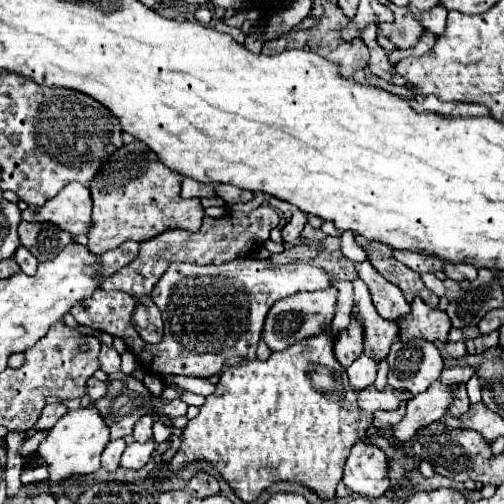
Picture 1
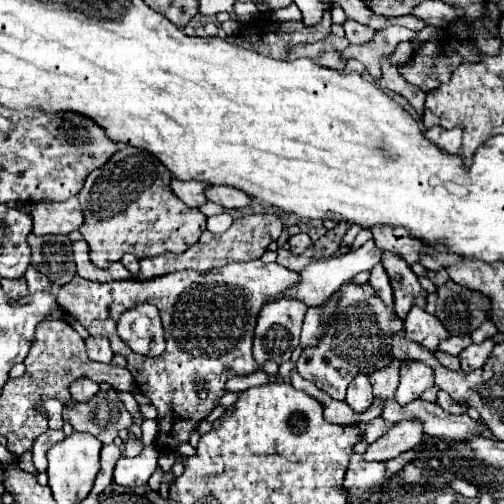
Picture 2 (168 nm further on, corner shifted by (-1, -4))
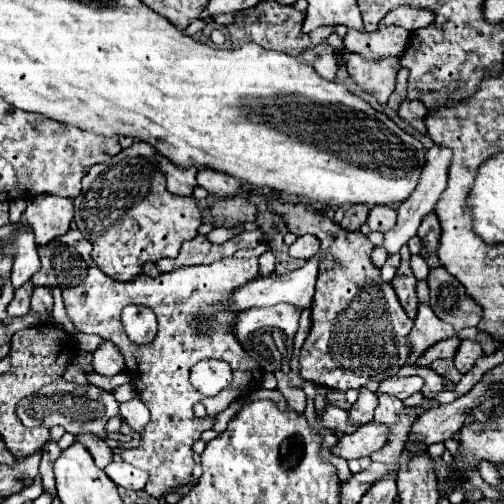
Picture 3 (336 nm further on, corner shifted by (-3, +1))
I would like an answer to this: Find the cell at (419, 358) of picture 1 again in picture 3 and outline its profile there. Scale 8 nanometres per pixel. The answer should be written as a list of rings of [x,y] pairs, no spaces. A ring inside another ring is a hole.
[[[411,375],[411,377],[401,377],[399,381],[383,381],[379,385],[379,391],[381,393],[389,393],[389,395],[395,395],[399,397],[401,401],[407,399],[409,395],[421,391],[423,387],[423,379],[417,377],[417,375]]]

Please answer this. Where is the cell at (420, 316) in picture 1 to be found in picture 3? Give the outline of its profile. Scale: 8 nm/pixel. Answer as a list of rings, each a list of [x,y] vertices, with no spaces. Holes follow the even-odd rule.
[[[419,305],[417,317],[415,317],[415,325],[407,337],[407,341],[411,343],[411,355],[407,359],[409,365],[415,365],[415,361],[425,353],[427,347],[435,345],[441,339],[449,339],[453,337],[455,331],[449,323],[443,323],[429,305]]]

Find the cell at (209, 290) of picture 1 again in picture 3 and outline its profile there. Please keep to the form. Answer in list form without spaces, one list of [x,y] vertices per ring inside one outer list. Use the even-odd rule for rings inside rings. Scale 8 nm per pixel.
[[[227,257],[207,267],[183,267],[171,273],[161,273],[159,277],[141,273],[133,281],[115,281],[97,267],[89,267],[83,283],[63,287],[63,303],[69,319],[81,333],[97,333],[119,347],[131,383],[137,389],[137,397],[143,399],[151,411],[151,421],[141,435],[139,447],[125,449],[121,457],[123,461],[149,473],[145,491],[153,497],[161,497],[171,487],[189,483],[195,465],[191,445],[199,441],[203,431],[211,429],[215,415],[227,409],[231,401],[241,399],[261,387],[263,371],[259,363],[247,355],[235,333],[231,333],[231,321],[235,321],[239,313],[223,309],[223,301],[231,297],[233,289],[239,289],[257,277],[261,277],[257,257]],[[131,303],[147,305],[157,315],[159,331],[151,345],[135,345],[123,331],[119,315],[121,309]],[[201,359],[221,359],[233,369],[233,383],[215,397],[201,395],[189,383],[189,369]],[[195,403],[201,403],[207,409],[207,417],[195,417]]]

